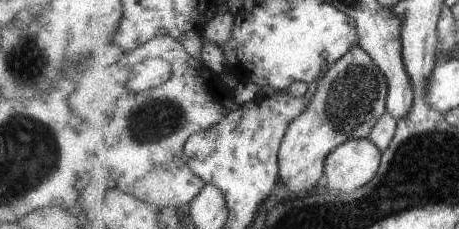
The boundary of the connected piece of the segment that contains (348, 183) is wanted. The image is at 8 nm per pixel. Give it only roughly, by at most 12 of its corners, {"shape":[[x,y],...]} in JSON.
{"shape":[[352,138],[325,160],[323,189],[353,192],[376,177],[383,151]]}

